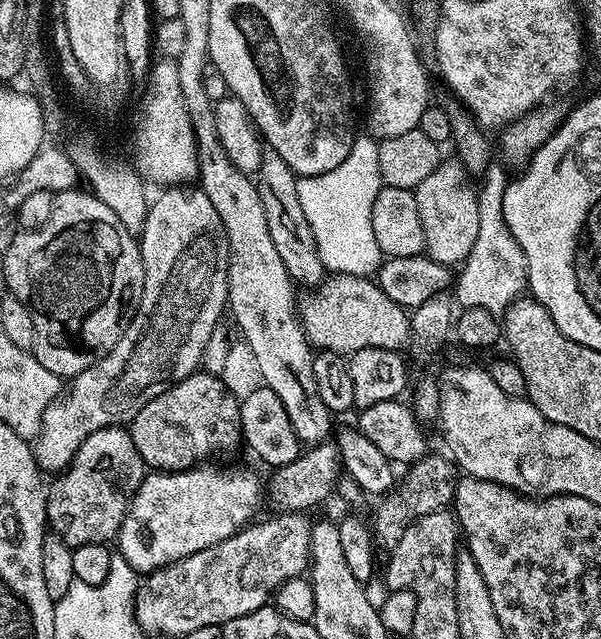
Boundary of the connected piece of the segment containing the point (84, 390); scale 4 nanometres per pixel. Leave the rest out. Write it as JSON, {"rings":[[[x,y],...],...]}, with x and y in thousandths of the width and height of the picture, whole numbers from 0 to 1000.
{"rings":[[[281,291],[270,300],[275,302],[261,315],[256,311],[246,321],[241,351],[236,352],[231,362],[235,402],[238,404],[238,460],[235,462],[231,479],[220,490],[213,505],[210,505],[198,535],[191,535],[191,548],[185,548],[185,554],[165,560],[165,567],[158,567],[158,573],[145,573],[145,579],[138,579],[131,587],[120,590],[101,618],[85,629],[85,635],[78,635],[78,642],[72,648],[68,670],[62,674],[52,700],[55,703],[55,715],[62,720],[62,728],[77,740],[88,739],[87,742],[95,742],[113,732],[123,710],[131,704],[131,698],[138,698],[138,692],[145,685],[151,685],[151,679],[158,679],[158,673],[220,664],[225,648],[231,648],[231,642],[238,642],[238,635],[245,635],[245,629],[251,629],[260,620],[276,613],[285,603],[296,601],[300,595],[311,592],[319,582],[329,581],[341,554],[344,535],[351,529],[351,523],[369,505],[368,487],[373,490],[381,474],[381,455],[378,454],[381,387],[378,385],[378,366],[371,360],[371,347],[364,341],[364,335],[359,333],[358,322],[351,322],[351,310],[344,310],[344,304],[336,300],[333,293]]]}

